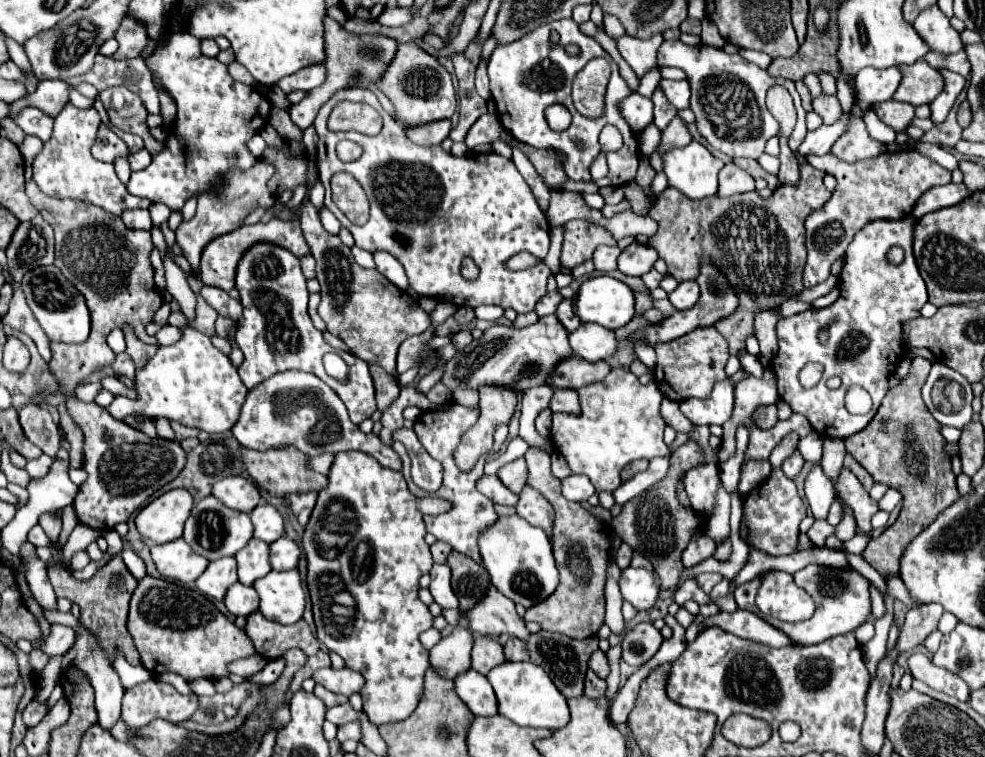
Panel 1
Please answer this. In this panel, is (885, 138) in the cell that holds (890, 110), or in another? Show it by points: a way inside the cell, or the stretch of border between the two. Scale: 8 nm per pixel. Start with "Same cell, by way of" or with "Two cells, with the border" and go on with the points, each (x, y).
Two cells, with the border (872, 109), (884, 124), (887, 124), (897, 133)

